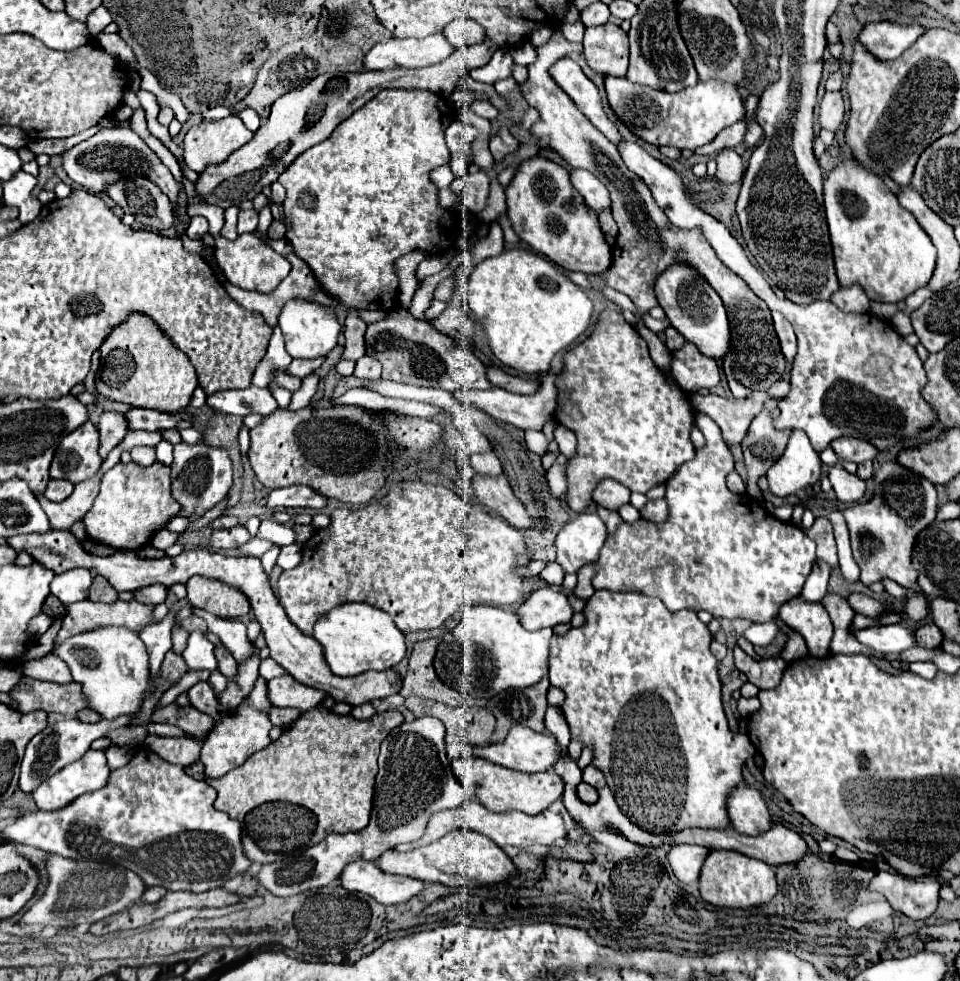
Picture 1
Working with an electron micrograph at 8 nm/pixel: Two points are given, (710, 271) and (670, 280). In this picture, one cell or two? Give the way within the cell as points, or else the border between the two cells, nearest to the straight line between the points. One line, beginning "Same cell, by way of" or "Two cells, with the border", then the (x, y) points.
Two cells, with the border (658, 304), (655, 295), (656, 280), (670, 266), (686, 263), (695, 273), (699, 274), (699, 277), (704, 278), (722, 299), (730, 323), (730, 349)

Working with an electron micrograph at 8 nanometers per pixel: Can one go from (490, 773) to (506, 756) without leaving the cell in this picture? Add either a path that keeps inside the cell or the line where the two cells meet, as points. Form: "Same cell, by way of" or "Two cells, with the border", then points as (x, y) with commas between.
Two cells, with the border (472, 756), (483, 758), (488, 762), (492, 762), (492, 764), (499, 764), (504, 766), (504, 768), (510, 768), (510, 770), (529, 773)

